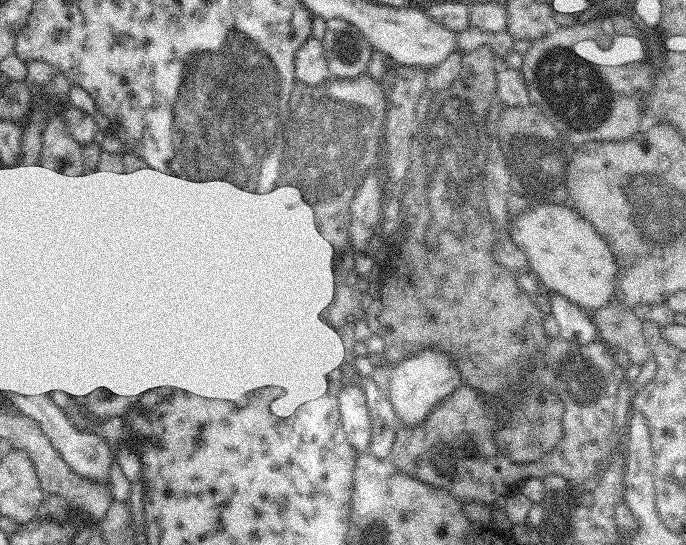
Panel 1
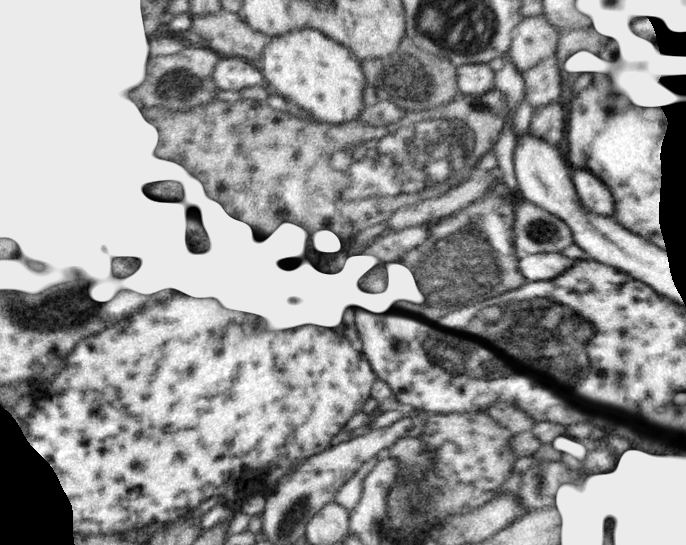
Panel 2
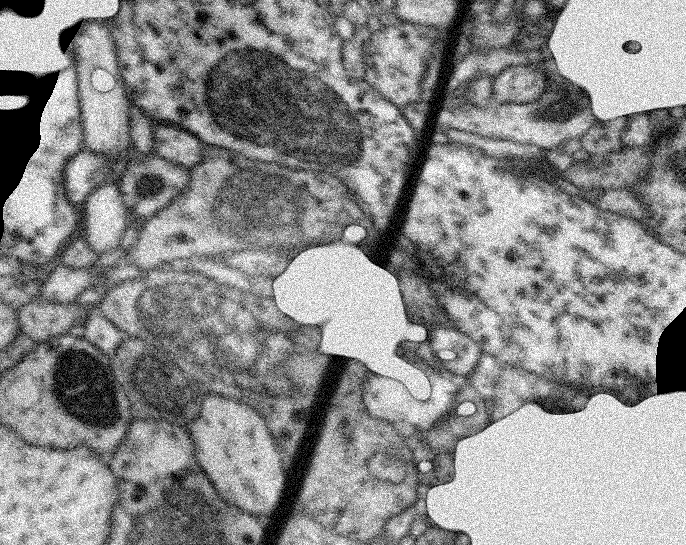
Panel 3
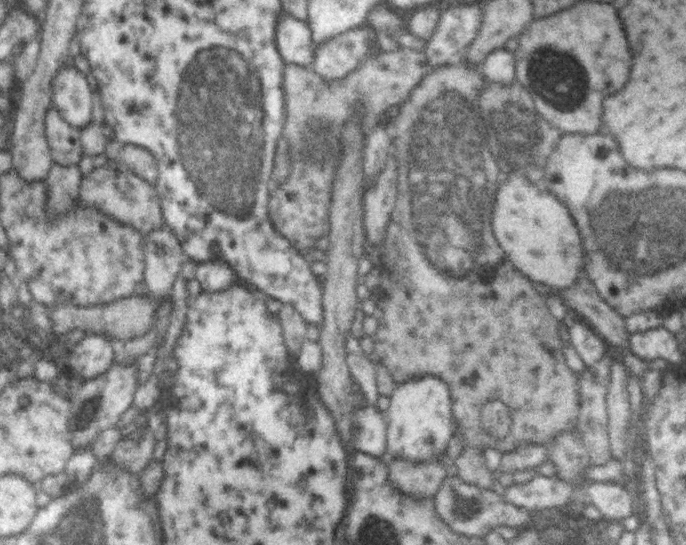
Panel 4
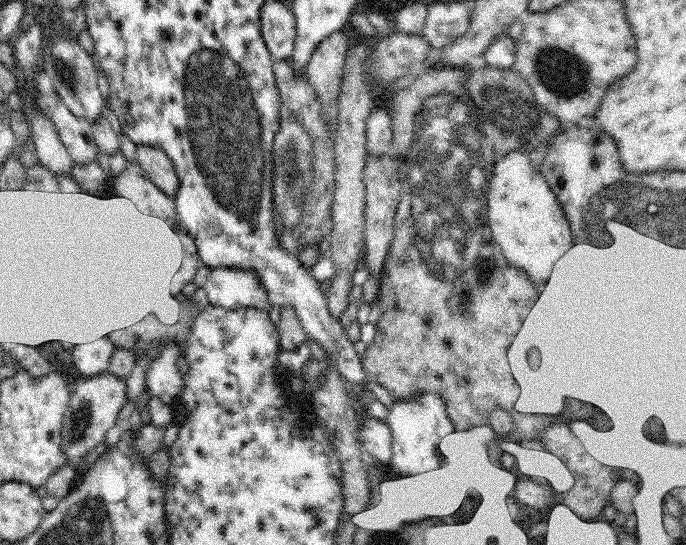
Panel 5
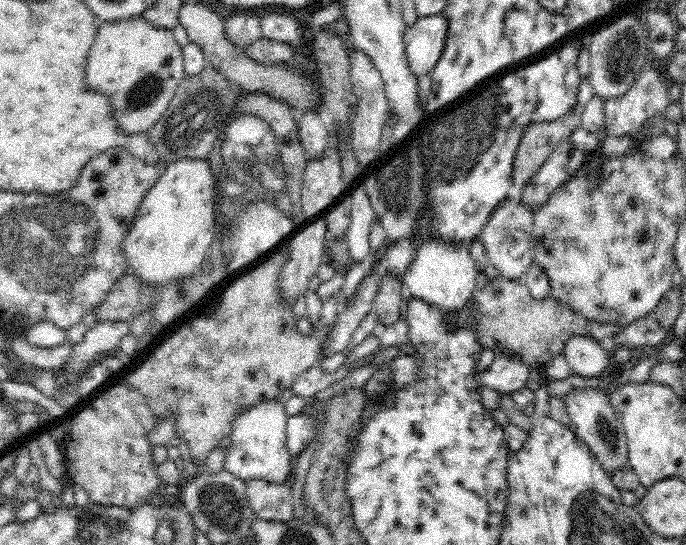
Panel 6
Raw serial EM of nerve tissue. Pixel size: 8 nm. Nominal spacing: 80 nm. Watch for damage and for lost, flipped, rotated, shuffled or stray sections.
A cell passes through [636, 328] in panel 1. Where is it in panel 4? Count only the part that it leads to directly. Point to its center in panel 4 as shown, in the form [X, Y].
[581, 298]

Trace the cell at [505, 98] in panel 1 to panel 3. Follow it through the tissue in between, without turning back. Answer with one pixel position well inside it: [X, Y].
[102, 332]

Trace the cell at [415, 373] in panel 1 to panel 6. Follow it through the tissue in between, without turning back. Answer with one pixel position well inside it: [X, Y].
[257, 452]

